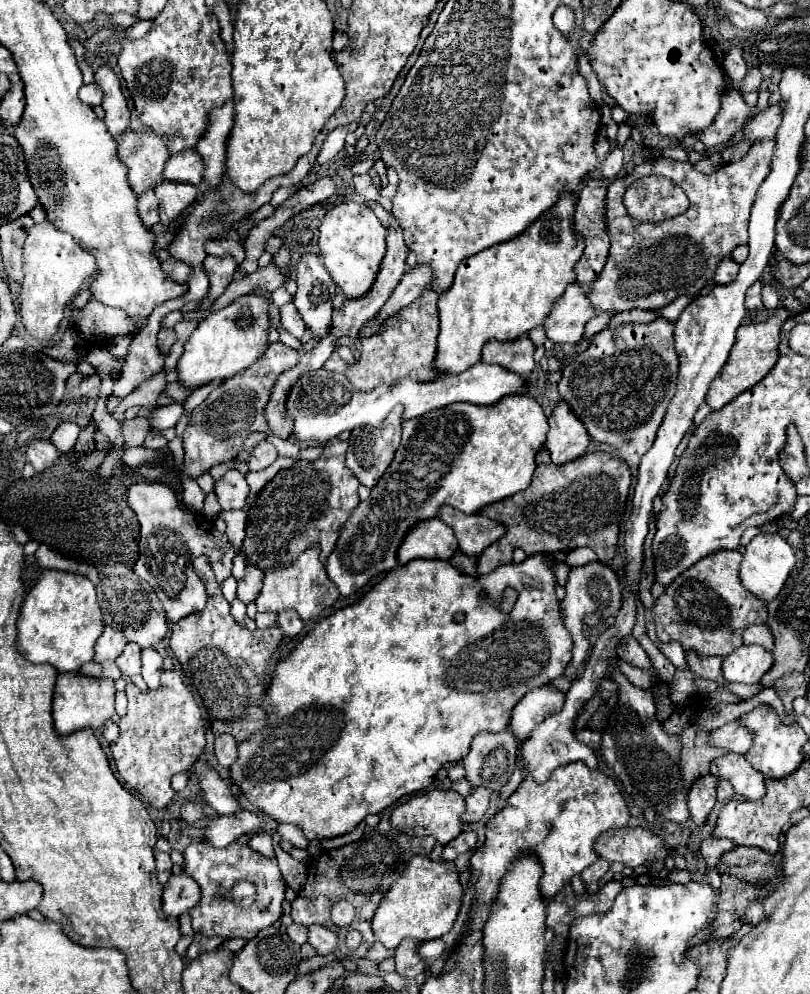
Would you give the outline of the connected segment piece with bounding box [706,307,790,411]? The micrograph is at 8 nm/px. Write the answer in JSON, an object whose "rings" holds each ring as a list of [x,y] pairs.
{"rings":[[[780,307],[770,319],[756,323],[756,325],[740,325],[736,331],[736,343],[730,351],[730,357],[726,361],[726,365],[722,367],[720,375],[710,383],[710,389],[706,393],[706,403],[710,405],[712,411],[722,409],[726,403],[730,403],[734,397],[738,397],[740,393],[748,391],[750,387],[754,387],[758,381],[762,381],[768,371],[776,365],[778,361],[778,343],[780,343],[780,327],[784,325],[784,321],[790,317],[790,313],[786,311],[786,307]]]}

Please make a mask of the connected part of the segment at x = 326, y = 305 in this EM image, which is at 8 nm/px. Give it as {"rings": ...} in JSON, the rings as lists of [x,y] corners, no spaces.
{"rings":[[[304,255],[296,267],[298,293],[294,305],[302,315],[306,329],[314,337],[328,335],[332,327],[332,301],[336,297],[336,285],[332,283],[326,267],[320,263],[320,255]]]}

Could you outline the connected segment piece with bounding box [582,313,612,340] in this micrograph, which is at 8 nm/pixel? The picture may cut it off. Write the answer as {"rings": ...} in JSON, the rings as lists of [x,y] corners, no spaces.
{"rings":[[[604,313],[600,316],[596,316],[590,319],[590,321],[588,321],[585,326],[585,332],[582,338],[586,340],[591,339],[596,333],[608,325],[611,318],[612,315]]]}

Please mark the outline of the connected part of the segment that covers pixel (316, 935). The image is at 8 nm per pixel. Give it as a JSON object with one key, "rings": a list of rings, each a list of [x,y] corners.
{"rings":[[[310,925],[308,927],[308,943],[316,949],[318,955],[328,955],[338,945],[338,935],[322,925]]]}

